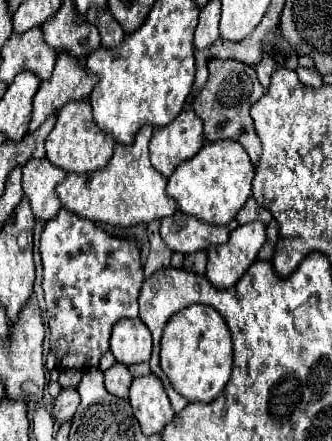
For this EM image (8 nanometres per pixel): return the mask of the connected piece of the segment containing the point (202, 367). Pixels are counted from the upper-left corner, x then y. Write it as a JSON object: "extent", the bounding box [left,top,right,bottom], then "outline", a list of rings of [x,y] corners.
{"extent":[161,306,233,402],"outline":[[[189,306],[177,312],[165,326],[161,338],[161,368],[173,388],[187,402],[213,402],[225,388],[233,366],[231,332],[225,320],[211,306]]]}

